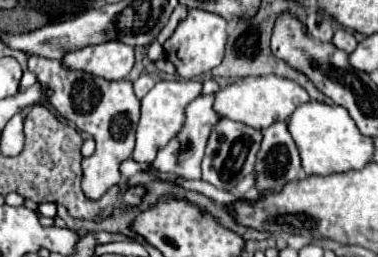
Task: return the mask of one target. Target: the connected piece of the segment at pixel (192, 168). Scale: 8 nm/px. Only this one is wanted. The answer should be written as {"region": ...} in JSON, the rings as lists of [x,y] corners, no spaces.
{"region":[[[198,96],[194,102],[190,102],[184,110],[184,124],[176,138],[172,138],[164,148],[158,150],[158,156],[154,160],[154,166],[160,172],[176,174],[186,180],[198,180],[200,178],[200,160],[204,158],[204,144],[208,142],[208,132],[212,132],[212,124],[216,124],[218,116],[212,108],[212,96]]]}

